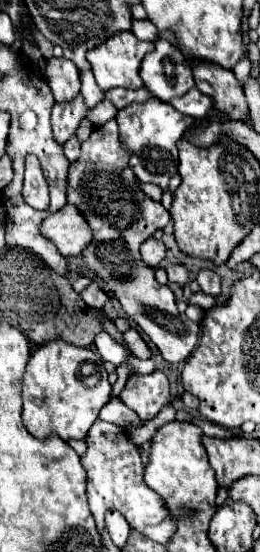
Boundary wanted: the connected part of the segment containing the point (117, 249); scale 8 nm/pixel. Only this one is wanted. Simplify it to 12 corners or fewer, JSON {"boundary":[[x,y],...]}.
{"boundary":[[110,120],[70,164],[94,282],[168,364],[200,326],[142,262],[170,212],[140,190]]}

